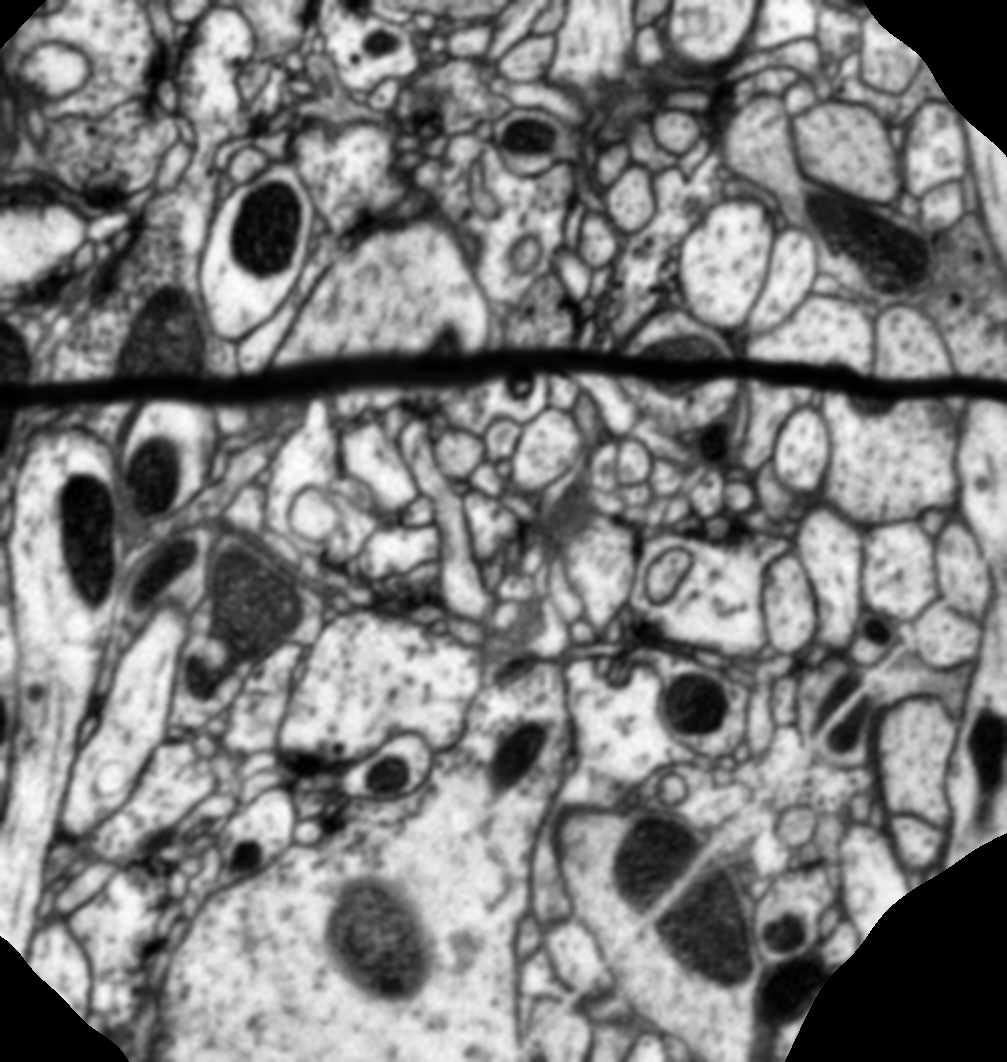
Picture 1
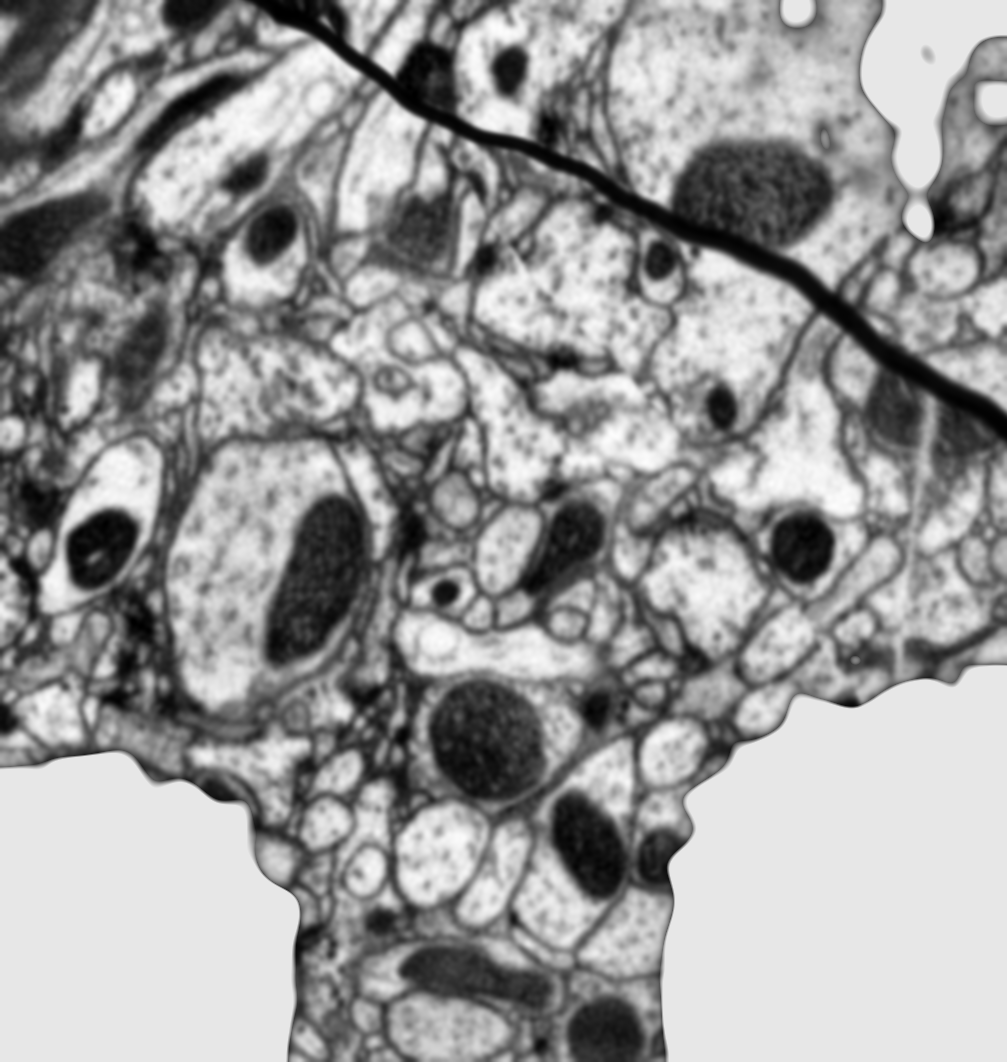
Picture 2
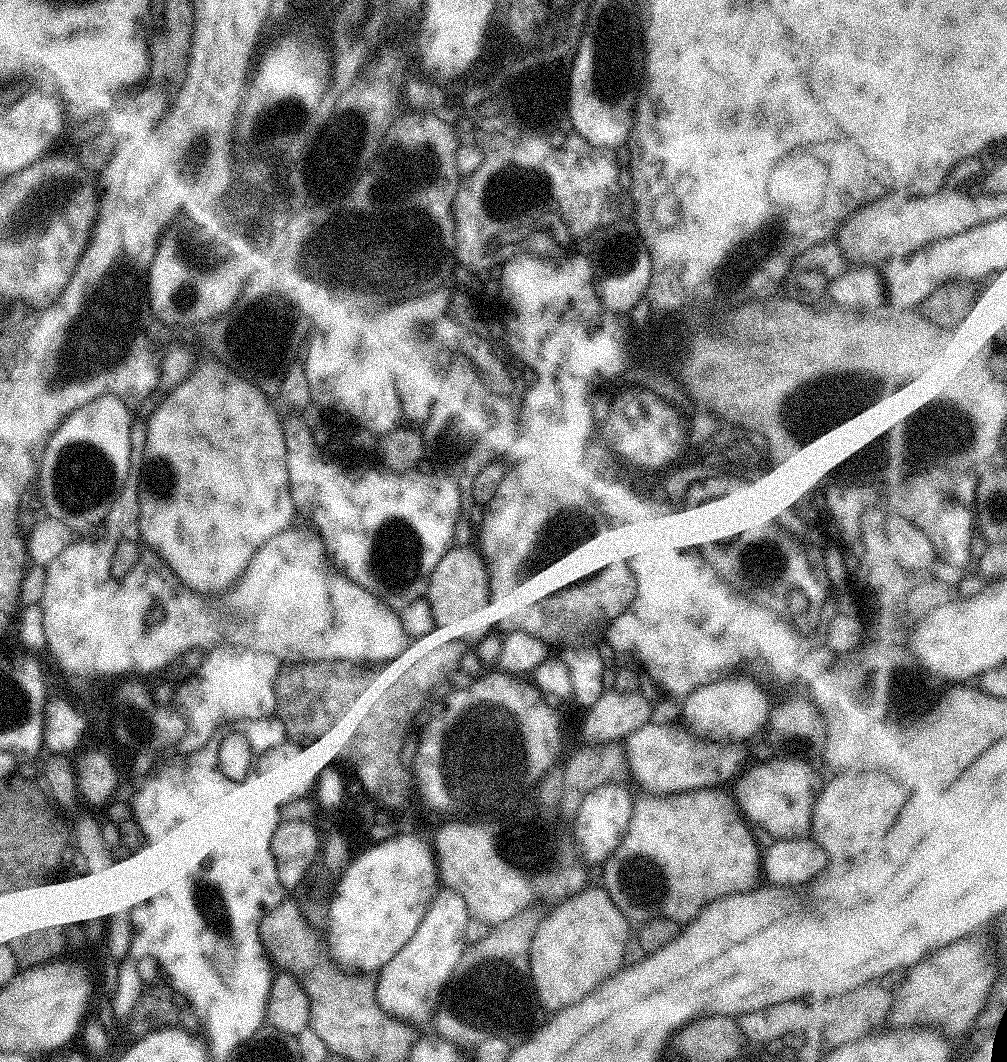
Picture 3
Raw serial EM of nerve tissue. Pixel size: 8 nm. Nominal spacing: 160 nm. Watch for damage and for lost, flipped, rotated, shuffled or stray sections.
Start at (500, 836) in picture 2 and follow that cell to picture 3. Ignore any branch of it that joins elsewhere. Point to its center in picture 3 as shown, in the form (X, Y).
(408, 987)

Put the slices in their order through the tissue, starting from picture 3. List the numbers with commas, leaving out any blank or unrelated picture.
3, 1, 2

